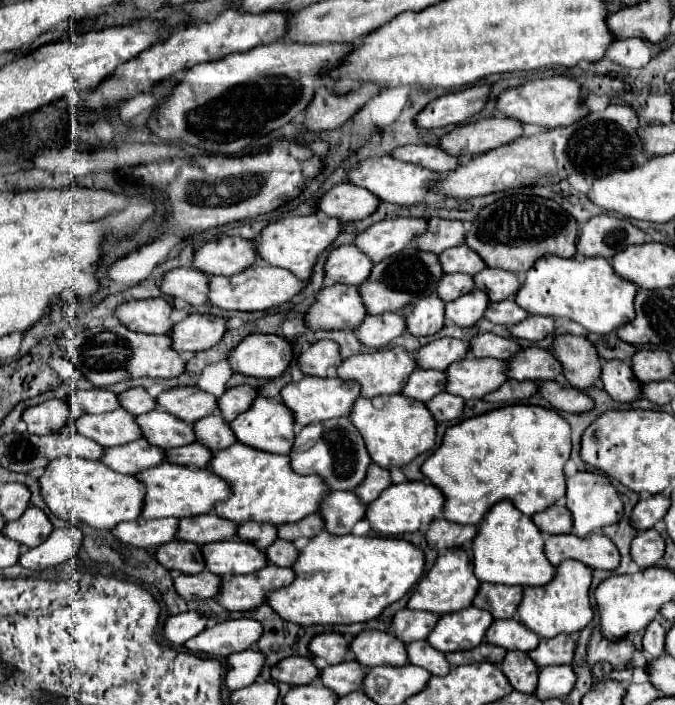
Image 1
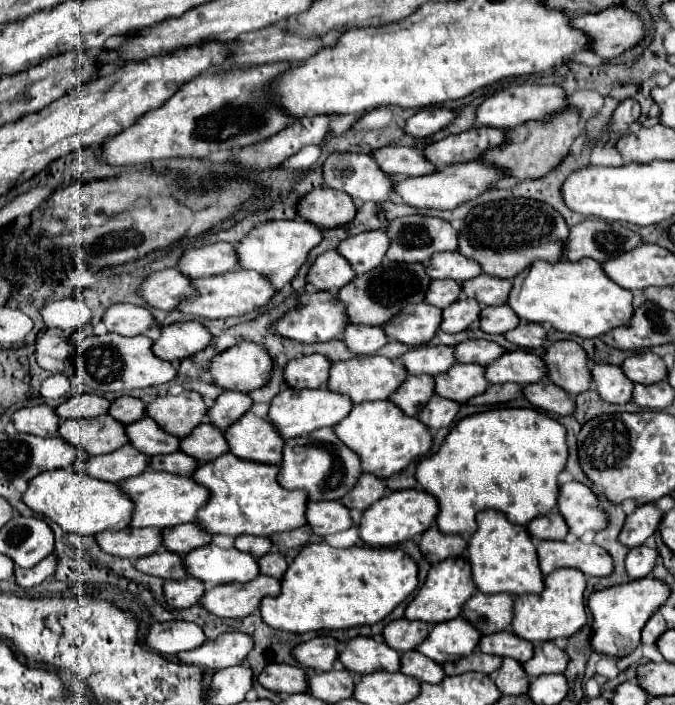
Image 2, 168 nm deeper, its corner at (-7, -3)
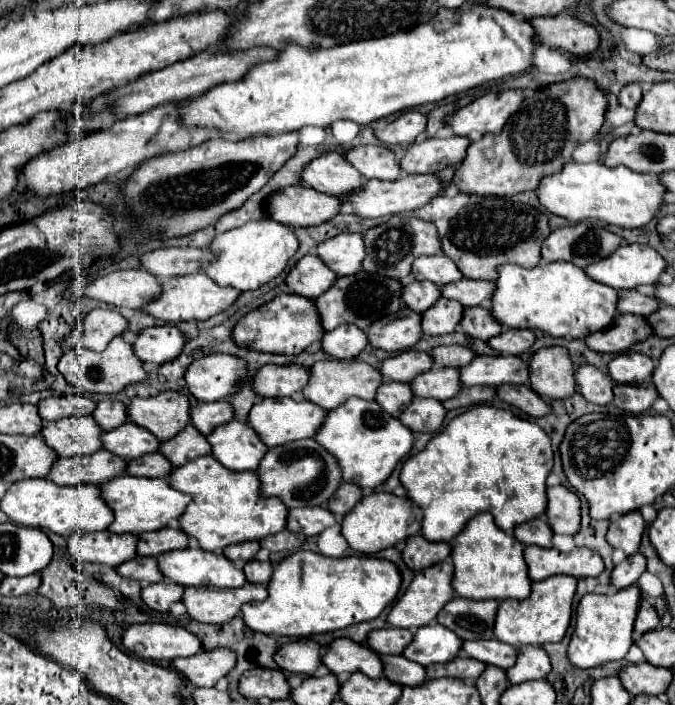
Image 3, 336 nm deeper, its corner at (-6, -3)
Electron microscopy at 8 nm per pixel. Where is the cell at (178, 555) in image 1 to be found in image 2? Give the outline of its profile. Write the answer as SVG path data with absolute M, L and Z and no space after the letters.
M164 549L136 559L134 567L138 571L146 573L146 575L154 575L154 577L160 577L164 581L168 581L168 579L186 579L182 559L176 553L170 553L170 551L164 551Z

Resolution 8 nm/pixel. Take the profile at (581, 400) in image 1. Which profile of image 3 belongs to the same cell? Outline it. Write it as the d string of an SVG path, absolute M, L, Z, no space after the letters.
M501 385L497 387L497 395L509 405L515 405L517 409L533 417L543 417L551 413L551 405L541 395L537 395L529 385Z

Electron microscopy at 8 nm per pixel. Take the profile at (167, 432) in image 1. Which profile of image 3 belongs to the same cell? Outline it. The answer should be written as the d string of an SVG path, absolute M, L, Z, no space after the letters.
M127 421L121 427L103 433L103 447L123 459L137 459L147 453L157 453L161 441L151 431Z

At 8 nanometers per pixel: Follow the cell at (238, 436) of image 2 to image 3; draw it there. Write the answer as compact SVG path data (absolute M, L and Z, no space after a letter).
M237 419L217 427L207 441L213 447L213 457L233 471L255 471L269 451L253 427Z

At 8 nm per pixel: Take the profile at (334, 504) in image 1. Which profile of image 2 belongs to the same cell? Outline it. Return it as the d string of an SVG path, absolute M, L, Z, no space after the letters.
M340 501L308 503L306 505L306 523L320 537L334 535L338 531L346 531L352 527L350 509L344 507Z

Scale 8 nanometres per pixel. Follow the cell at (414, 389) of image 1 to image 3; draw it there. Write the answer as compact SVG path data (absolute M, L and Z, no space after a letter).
M383 383L377 391L377 397L375 401L381 403L381 407L393 415L393 417L399 417L401 411L405 407L409 407L409 403L413 401L413 391L411 391L411 385L409 383Z

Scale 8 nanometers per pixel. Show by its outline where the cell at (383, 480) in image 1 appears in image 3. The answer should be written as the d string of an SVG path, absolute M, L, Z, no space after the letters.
M343 483L337 493L333 495L333 499L329 499L329 509L333 513L337 513L337 519L343 519L363 497L363 489L355 483Z

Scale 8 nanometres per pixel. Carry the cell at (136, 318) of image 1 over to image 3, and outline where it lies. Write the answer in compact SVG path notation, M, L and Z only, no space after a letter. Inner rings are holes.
M93 309L75 329L73 333L63 341L65 347L87 347L95 351L103 351L107 343L121 335L127 329L127 319L113 311L113 309ZM89 343L103 343L103 345L89 345Z

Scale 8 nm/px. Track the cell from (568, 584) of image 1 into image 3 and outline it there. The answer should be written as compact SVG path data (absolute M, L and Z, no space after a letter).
M553 575L545 581L533 583L533 589L531 589L531 595L527 601L523 601L523 603L517 599L501 601L499 613L497 613L497 623L495 623L495 637L513 647L545 645L545 643L561 641L571 623L575 589L577 589L577 579L573 579L571 575Z

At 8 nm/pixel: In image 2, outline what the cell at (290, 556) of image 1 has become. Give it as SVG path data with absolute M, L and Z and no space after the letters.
M272 551L272 553L264 555L262 559L258 559L258 567L260 567L262 575L270 575L274 579L282 579L282 575L288 569L284 555L278 553L278 551Z

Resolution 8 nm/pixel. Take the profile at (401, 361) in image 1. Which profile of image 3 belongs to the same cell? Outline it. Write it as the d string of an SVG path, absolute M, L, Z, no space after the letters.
M329 359L329 361L319 361L311 367L311 379L309 379L309 385L303 389L303 397L321 405L323 409L331 411L351 397L361 397L361 399L369 399L369 401L375 399L381 383L383 383L381 371L369 363Z

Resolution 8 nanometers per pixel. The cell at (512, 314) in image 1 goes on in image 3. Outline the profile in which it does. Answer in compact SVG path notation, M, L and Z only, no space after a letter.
M469 307L463 313L461 319L463 331L471 337L479 337L479 339L491 339L495 335L501 333L501 323L497 323L497 319L493 319L493 313L485 307Z

